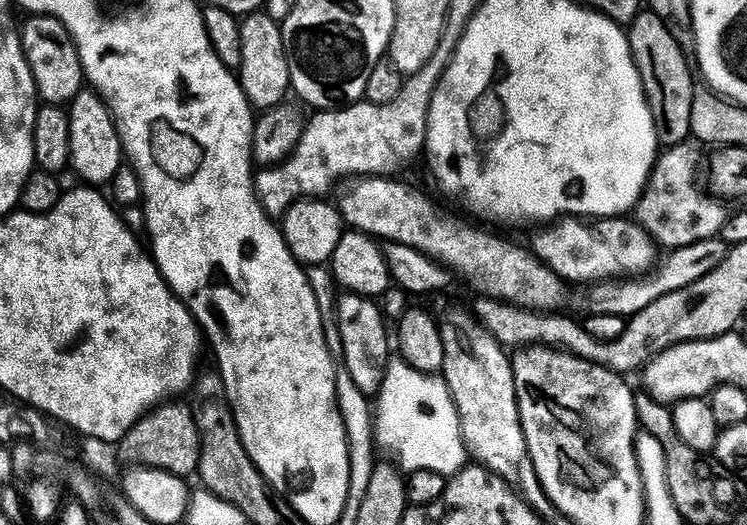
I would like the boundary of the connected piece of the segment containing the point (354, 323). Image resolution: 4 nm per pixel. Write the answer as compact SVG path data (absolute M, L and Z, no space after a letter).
M344 292L335 301L334 317L341 346L344 351L342 367L349 372L354 385L362 395L372 398L379 393L384 374L390 359L388 352L388 328L384 325L384 312L371 296L359 296L353 292Z

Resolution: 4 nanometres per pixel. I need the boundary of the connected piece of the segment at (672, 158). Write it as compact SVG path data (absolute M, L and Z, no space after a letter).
M695 143L665 147L648 175L648 185L634 207L634 220L661 249L673 250L721 235L730 217L723 199L700 189L700 152Z

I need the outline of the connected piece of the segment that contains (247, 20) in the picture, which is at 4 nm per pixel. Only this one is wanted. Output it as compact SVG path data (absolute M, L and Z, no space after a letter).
M249 14L243 17L240 34L242 36L242 62L238 69L240 85L249 104L256 110L276 110L287 96L290 96L292 79L286 58L286 46L281 25L266 14Z

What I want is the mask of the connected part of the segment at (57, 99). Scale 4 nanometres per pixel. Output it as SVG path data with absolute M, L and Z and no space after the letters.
M29 15L27 19L28 21L22 24L22 27L19 29L20 44L24 47L24 57L28 59L28 65L36 83L37 97L48 106L71 105L75 96L83 91L86 86L84 67L80 61L76 44L72 40L72 35L66 30L66 26L62 26L62 22L53 16Z

